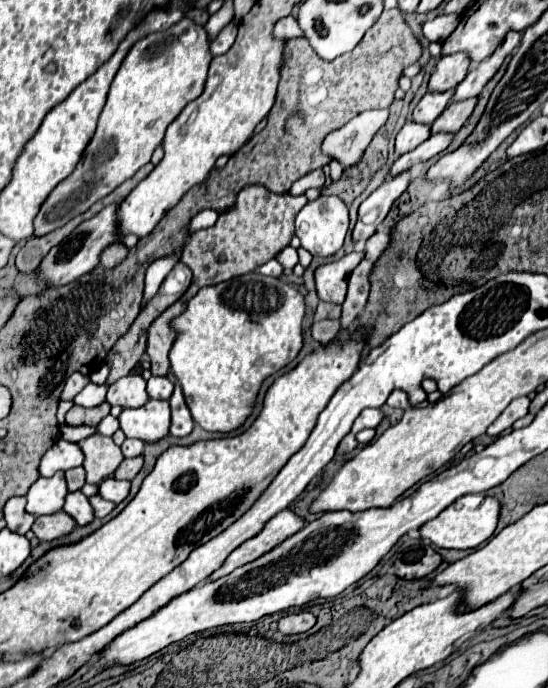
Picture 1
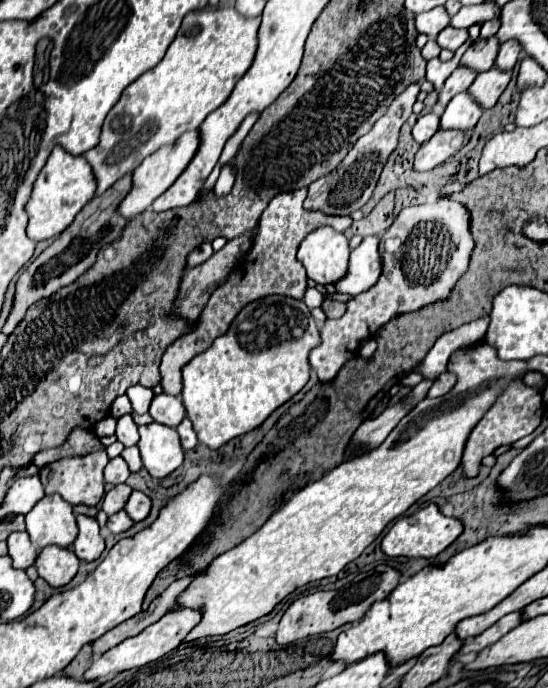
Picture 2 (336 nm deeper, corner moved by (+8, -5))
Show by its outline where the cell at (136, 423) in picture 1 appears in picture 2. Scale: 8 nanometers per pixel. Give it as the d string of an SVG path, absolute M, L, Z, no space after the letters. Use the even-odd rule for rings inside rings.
M151 423L139 427L139 435L139 451L151 477L167 477L183 463L183 447L175 429Z

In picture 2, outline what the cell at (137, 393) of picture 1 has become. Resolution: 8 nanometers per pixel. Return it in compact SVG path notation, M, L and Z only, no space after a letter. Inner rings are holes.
M123 415L117 421L117 439L125 445L125 447L133 447L139 443L139 433L137 433L137 425L131 419L131 415Z

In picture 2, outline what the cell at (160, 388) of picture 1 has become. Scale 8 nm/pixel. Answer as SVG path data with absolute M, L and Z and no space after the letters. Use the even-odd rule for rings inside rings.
M161 393L161 395L155 395L149 415L157 423L163 423L163 425L175 429L185 419L185 407L179 397L171 397L171 395Z

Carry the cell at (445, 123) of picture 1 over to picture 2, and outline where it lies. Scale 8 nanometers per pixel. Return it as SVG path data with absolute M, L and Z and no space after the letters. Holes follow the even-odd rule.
M491 67L489 71L483 71L477 75L477 79L469 87L469 91L481 103L483 109L489 109L497 103L497 99L509 85L511 75L513 75L511 71L501 71L497 67Z

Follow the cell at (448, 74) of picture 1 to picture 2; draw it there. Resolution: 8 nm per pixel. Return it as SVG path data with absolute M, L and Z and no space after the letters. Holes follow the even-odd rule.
M489 37L489 39L477 39L463 55L461 65L463 67L475 67L479 73L487 71L495 65L499 53L499 39Z

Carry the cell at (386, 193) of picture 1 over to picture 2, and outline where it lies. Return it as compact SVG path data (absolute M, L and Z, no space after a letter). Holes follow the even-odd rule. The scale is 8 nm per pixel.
M437 131L427 143L421 145L419 153L415 155L415 171L429 171L441 163L445 163L451 155L455 155L469 139L469 131Z

